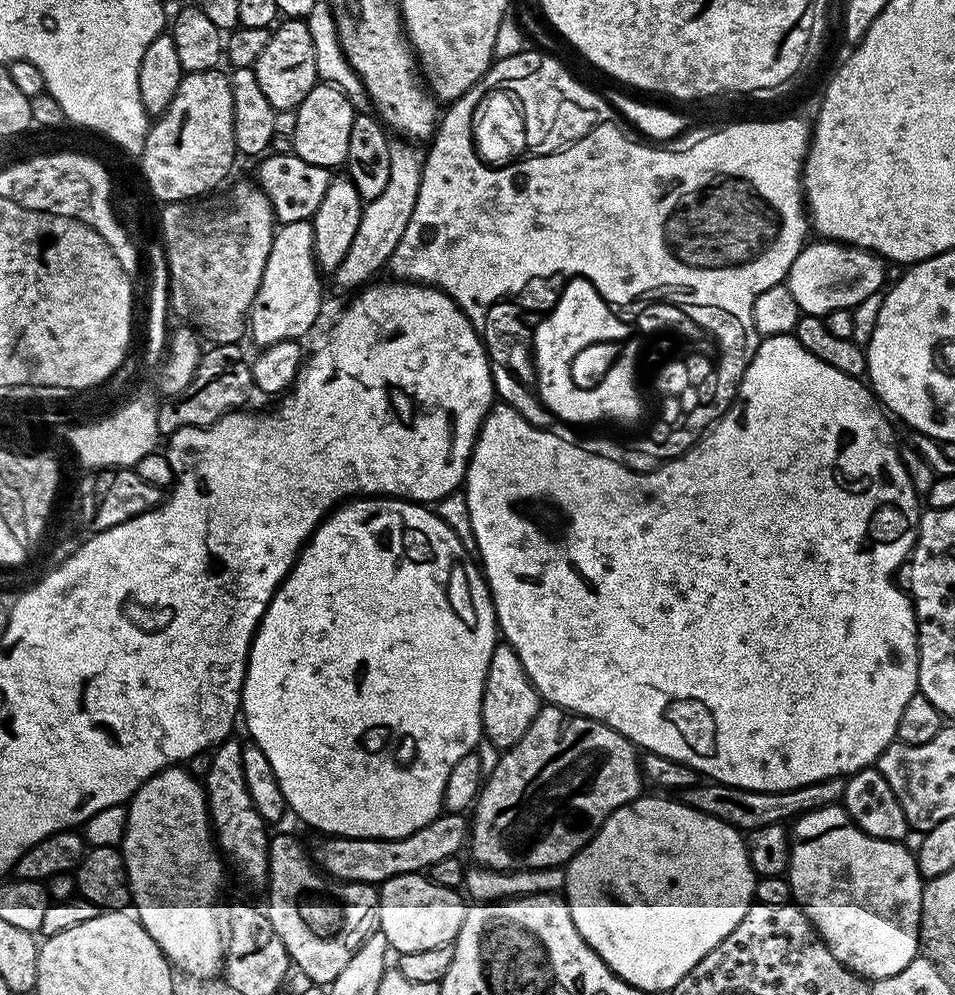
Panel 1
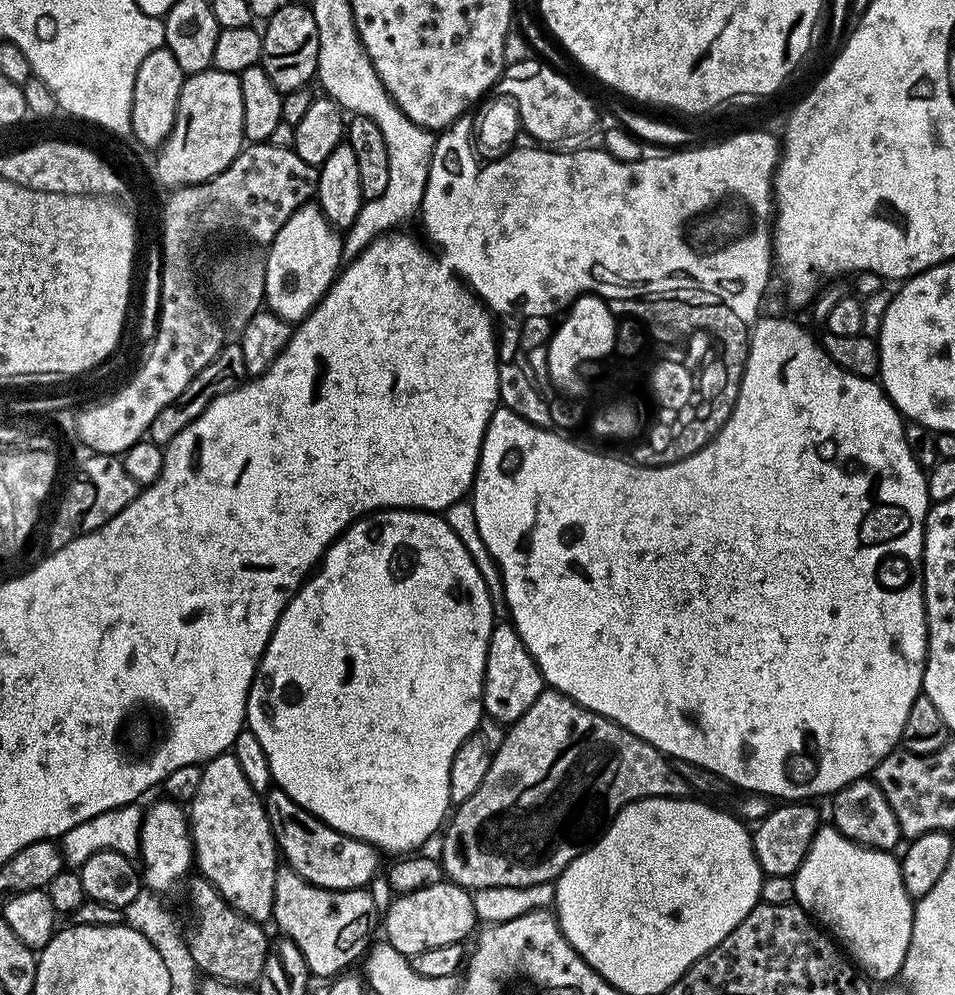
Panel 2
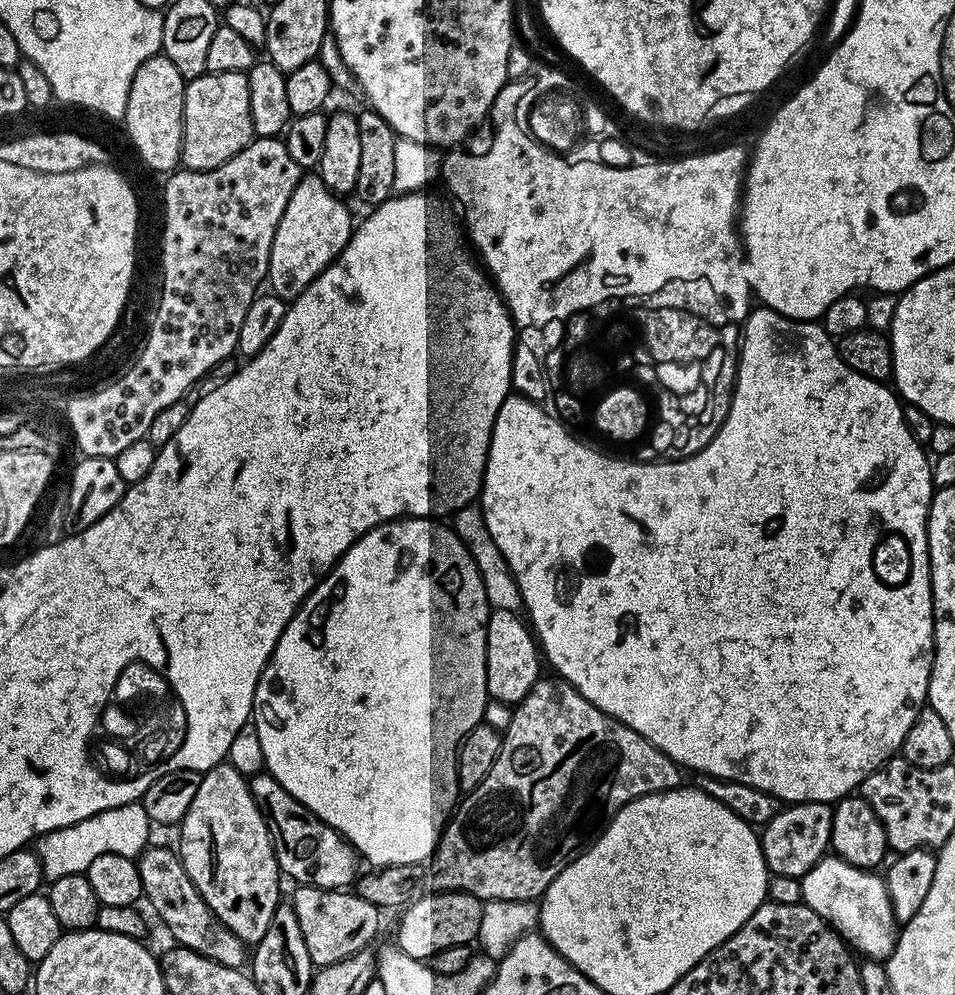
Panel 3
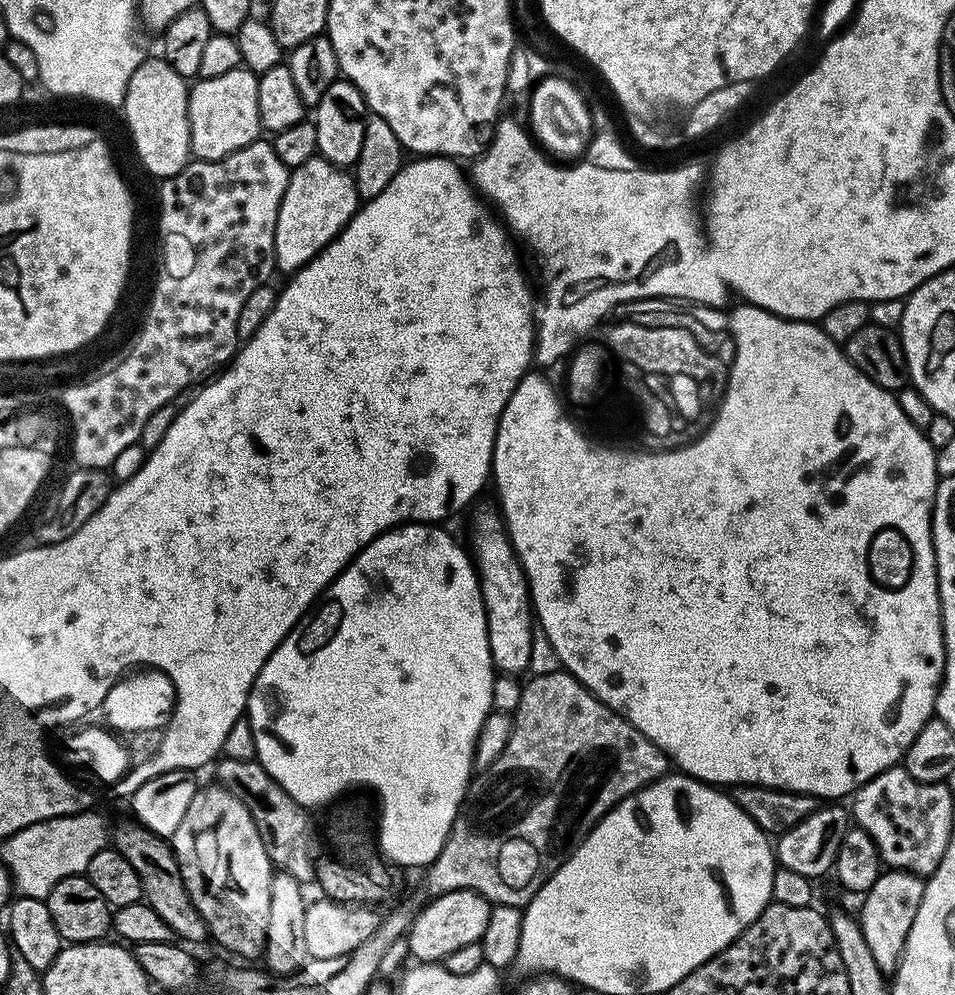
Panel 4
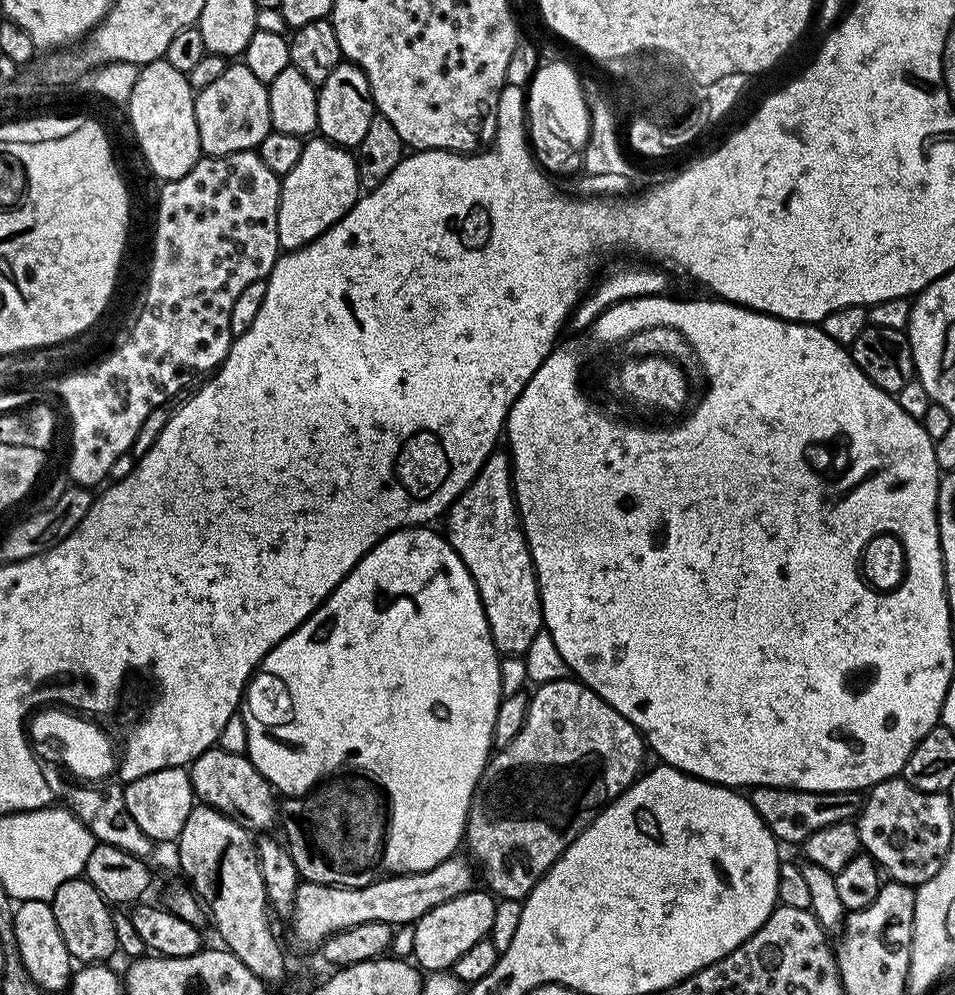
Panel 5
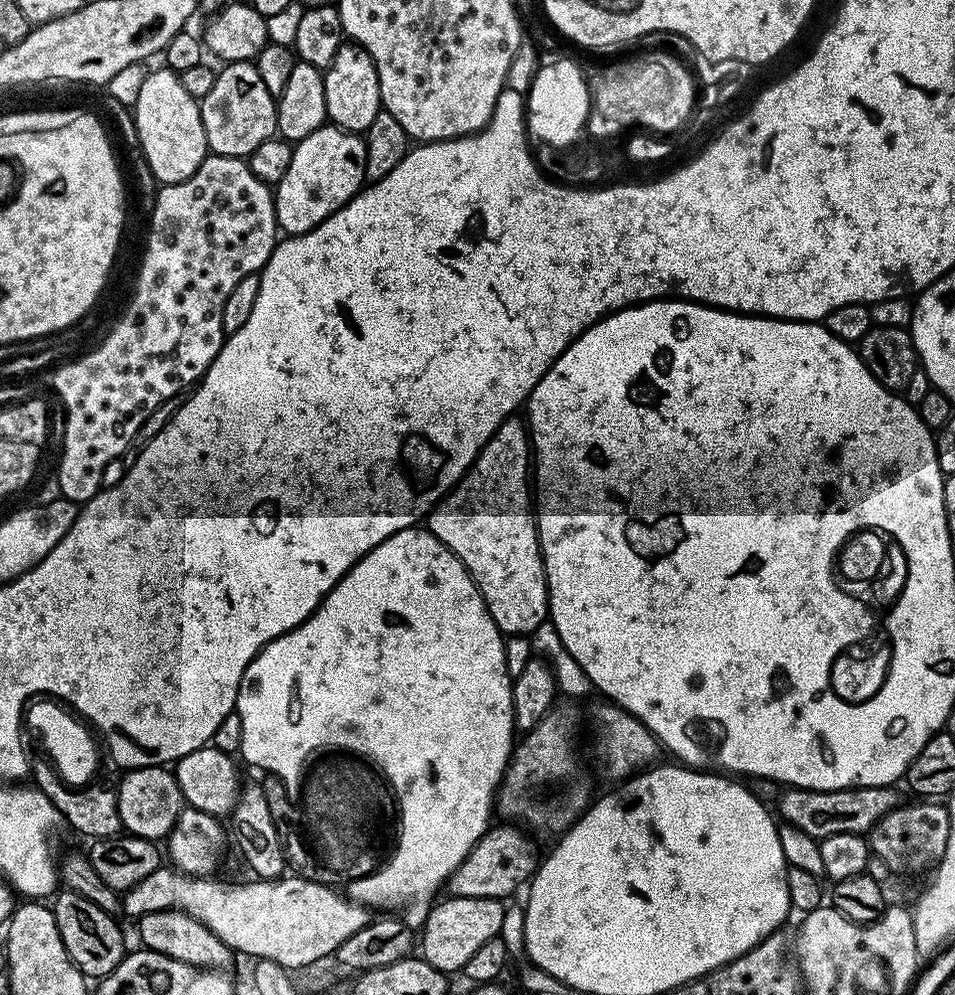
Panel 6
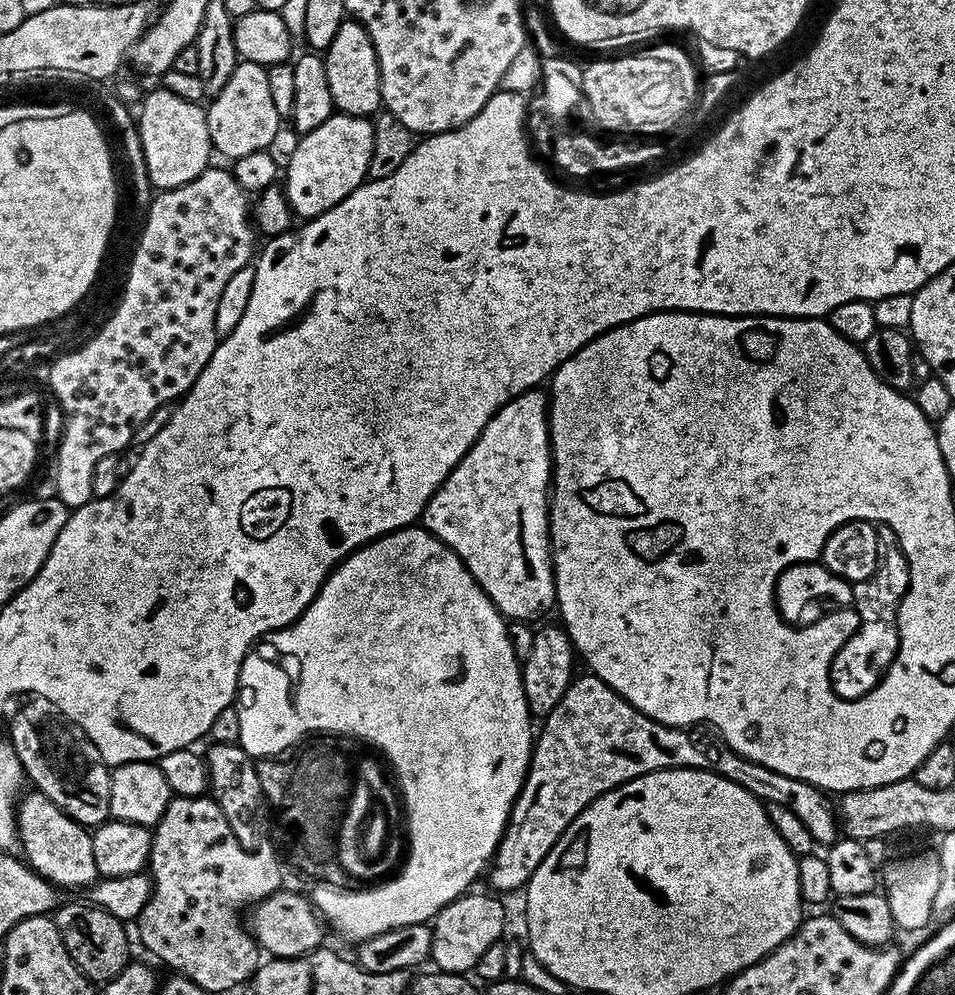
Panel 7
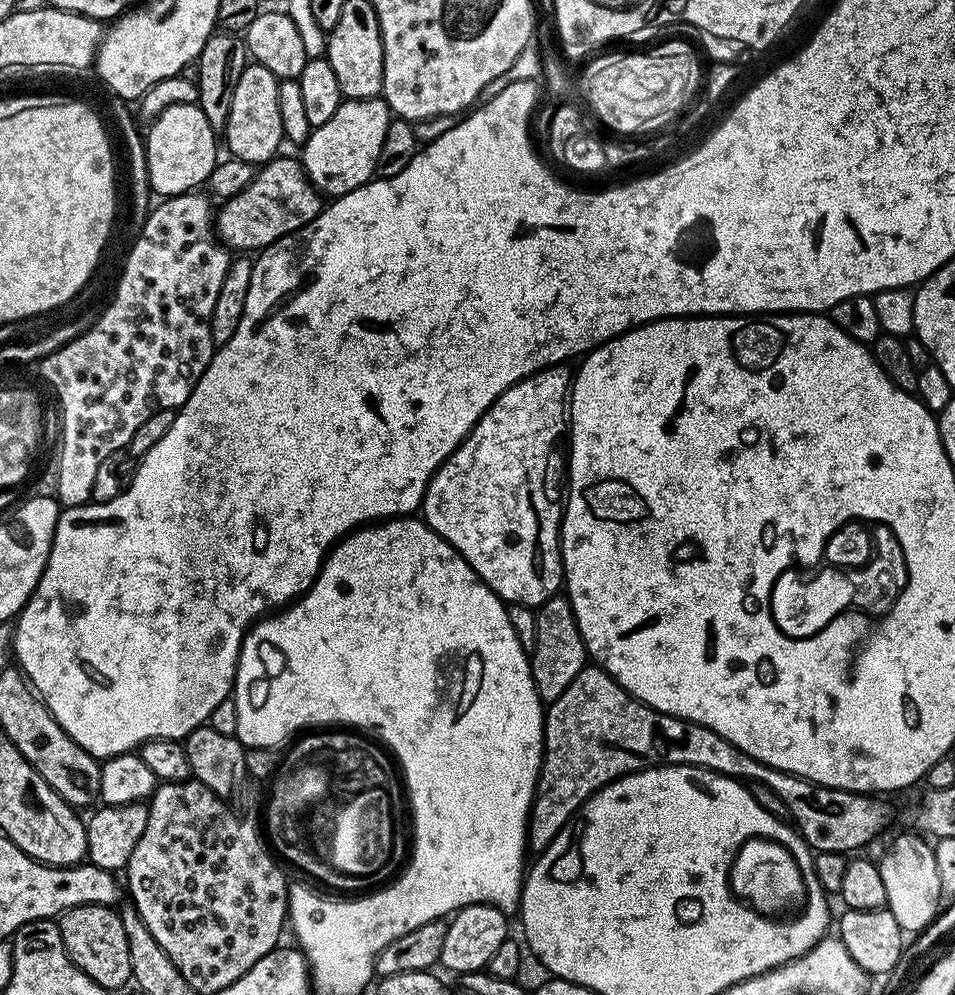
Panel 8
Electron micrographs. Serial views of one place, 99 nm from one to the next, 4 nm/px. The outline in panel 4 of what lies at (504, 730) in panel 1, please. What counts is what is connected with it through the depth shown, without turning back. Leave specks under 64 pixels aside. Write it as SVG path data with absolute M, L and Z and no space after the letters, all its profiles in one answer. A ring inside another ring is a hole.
M495 507L484 508L476 516L476 552L480 557L475 557L474 567L480 578L480 593L486 610L492 667L505 676L519 677L532 660L534 609L524 568L512 549L504 521Z

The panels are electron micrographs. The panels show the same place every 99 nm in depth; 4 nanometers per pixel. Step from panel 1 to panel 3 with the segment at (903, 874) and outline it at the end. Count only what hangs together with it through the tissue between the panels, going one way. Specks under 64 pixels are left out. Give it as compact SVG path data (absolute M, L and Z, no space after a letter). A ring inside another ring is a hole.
M829 854L817 862L805 876L799 877L799 882L804 895L803 903L814 910L814 914L821 916L845 944L855 949L861 957L884 962L896 948L898 925L892 913L885 877L876 875L880 874L850 866L850 862Z

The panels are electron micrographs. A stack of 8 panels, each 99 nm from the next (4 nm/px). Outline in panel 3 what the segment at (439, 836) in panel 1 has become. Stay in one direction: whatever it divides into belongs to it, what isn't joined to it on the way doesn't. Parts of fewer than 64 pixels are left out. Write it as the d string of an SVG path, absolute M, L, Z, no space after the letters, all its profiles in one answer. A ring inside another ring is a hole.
M271 774L251 777L252 796L268 824L269 838L281 873L300 886L344 890L357 879L358 853L347 839L339 836L331 824L317 818L306 805L298 802Z

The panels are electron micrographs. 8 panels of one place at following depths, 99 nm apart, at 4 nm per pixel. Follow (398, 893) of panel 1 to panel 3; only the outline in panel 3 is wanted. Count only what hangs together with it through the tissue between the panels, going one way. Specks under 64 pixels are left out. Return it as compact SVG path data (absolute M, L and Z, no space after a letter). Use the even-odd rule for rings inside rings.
M437 891L436 896L421 895L399 913L400 929L395 943L410 958L427 962L438 950L459 944L471 945L478 934L478 922L482 922L482 904L467 892Z

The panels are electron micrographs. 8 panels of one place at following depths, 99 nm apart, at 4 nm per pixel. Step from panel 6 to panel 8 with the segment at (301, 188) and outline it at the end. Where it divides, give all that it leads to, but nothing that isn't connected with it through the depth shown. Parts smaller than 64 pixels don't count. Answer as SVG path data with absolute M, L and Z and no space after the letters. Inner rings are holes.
M382 98L375 100L344 100L330 122L313 128L308 141L302 145L304 172L317 192L328 198L350 194L358 186L373 179L378 162L378 150L386 138L386 126L394 119L394 113Z

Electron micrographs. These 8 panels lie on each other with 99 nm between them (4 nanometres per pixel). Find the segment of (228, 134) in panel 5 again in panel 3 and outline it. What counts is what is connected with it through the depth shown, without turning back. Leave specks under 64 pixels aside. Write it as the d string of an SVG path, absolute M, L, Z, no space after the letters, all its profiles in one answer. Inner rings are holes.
M208 72L187 81L184 86L184 133L180 147L180 164L194 170L222 166L234 154L252 143L250 122L250 86L242 72Z

